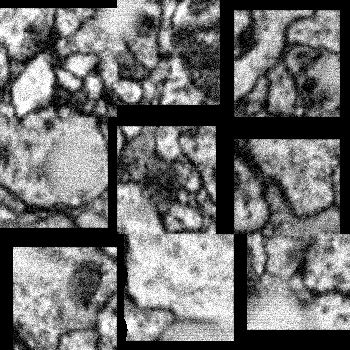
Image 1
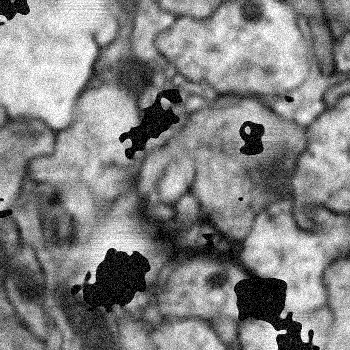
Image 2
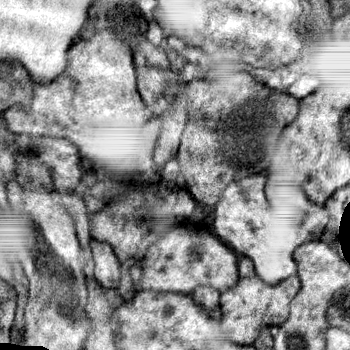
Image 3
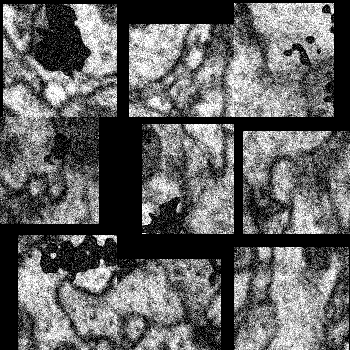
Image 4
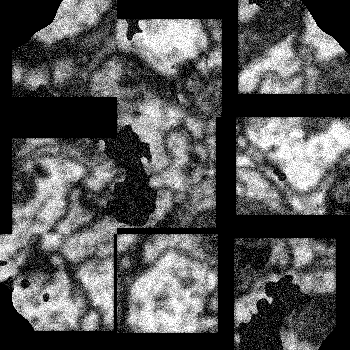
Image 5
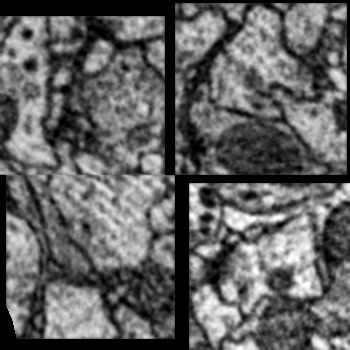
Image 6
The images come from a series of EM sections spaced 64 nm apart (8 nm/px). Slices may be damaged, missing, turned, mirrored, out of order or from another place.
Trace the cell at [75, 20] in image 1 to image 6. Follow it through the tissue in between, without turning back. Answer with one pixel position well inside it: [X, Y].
[198, 206]

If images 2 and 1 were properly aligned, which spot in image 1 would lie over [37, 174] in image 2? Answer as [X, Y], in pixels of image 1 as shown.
[297, 35]

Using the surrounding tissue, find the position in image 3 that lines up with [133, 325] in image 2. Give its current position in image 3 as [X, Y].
[102, 295]

